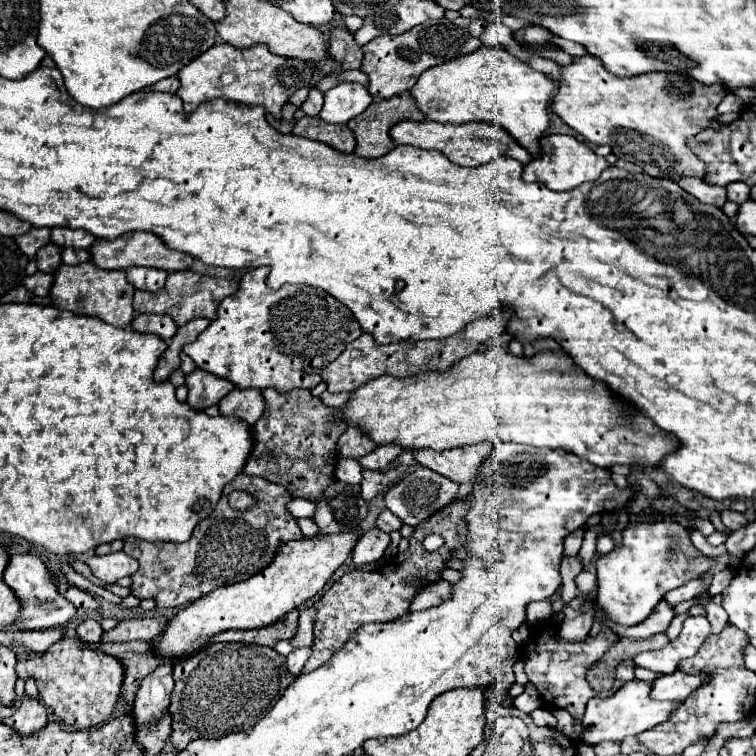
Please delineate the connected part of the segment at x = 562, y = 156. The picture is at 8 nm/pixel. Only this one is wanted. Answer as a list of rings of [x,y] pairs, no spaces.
[[[547,134],[541,138],[541,158],[531,160],[523,168],[523,180],[541,182],[553,192],[567,192],[567,190],[581,186],[583,182],[597,180],[597,176],[607,168],[609,168],[609,162],[603,156],[597,156],[591,150],[591,146],[587,146],[585,142],[573,136],[565,136],[565,134]]]

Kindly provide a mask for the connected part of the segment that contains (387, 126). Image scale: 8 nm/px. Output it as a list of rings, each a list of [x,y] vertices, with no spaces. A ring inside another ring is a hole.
[[[409,92],[399,94],[391,100],[383,100],[377,106],[369,106],[361,116],[353,118],[347,124],[357,140],[355,154],[361,158],[379,158],[393,150],[395,142],[391,140],[389,130],[403,120],[425,120],[425,114],[417,108]]]

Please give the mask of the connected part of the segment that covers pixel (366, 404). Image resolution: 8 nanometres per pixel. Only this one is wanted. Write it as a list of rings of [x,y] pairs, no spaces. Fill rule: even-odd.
[[[493,346],[489,348],[487,352],[475,352],[463,360],[459,360],[451,372],[431,372],[431,374],[425,374],[425,376],[413,376],[413,378],[403,378],[403,380],[397,380],[397,378],[391,378],[391,376],[379,376],[379,378],[373,378],[371,382],[363,384],[361,388],[357,388],[349,402],[339,408],[339,412],[335,414],[335,420],[337,422],[345,422],[347,426],[357,426],[365,436],[369,436],[377,446],[381,444],[399,444],[403,450],[421,450],[421,448],[433,448],[433,450],[451,450],[451,448],[461,448],[461,446],[469,446],[469,444],[481,444],[481,442],[517,442],[517,444],[529,444],[529,446],[547,446],[547,448],[561,448],[561,450],[567,450],[567,452],[573,452],[575,456],[595,464],[595,466],[601,466],[601,468],[609,468],[613,464],[641,464],[641,466],[657,466],[659,460],[673,452],[677,448],[677,440],[673,440],[673,436],[669,436],[667,432],[663,434],[661,428],[657,428],[649,418],[645,416],[637,416],[635,414],[635,420],[633,416],[627,412],[625,406],[621,406],[615,396],[607,390],[607,386],[603,382],[597,382],[593,378],[589,378],[585,372],[581,372],[581,368],[577,368],[571,358],[563,352],[563,350],[557,350],[557,352],[539,352],[535,358],[517,358],[513,356],[511,352],[507,352],[503,346]]]

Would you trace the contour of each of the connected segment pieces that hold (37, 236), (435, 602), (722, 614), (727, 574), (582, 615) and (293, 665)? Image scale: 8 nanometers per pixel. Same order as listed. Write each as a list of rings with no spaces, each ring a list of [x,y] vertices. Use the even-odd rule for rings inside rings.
[[[33,228],[27,234],[21,234],[15,238],[17,246],[21,248],[21,252],[33,260],[35,254],[39,252],[39,248],[43,248],[45,244],[51,242],[51,228]]]
[[[439,580],[437,584],[431,584],[429,588],[423,588],[423,590],[415,596],[415,600],[413,600],[413,604],[411,604],[411,612],[439,606],[441,602],[449,600],[451,594],[453,594],[453,586],[451,586],[449,582],[445,582],[445,580]]]
[[[709,600],[707,604],[703,604],[703,608],[705,608],[707,620],[713,626],[713,634],[721,632],[721,628],[725,628],[725,624],[727,624],[727,612],[725,612],[725,608],[721,604],[715,604],[713,600]]]
[[[725,568],[725,570],[717,572],[717,574],[713,576],[713,580],[711,580],[711,586],[709,586],[709,596],[721,594],[721,590],[723,590],[725,586],[729,586],[729,582],[731,582],[733,574],[735,574],[735,572],[733,572],[731,568]]]
[[[587,600],[583,612],[575,612],[573,608],[567,606],[567,608],[563,608],[563,614],[565,614],[565,620],[559,626],[559,636],[565,642],[581,642],[581,640],[585,640],[589,636],[589,630],[593,626],[593,622],[595,622],[591,602]]]
[[[305,646],[305,648],[293,648],[293,652],[287,656],[287,666],[289,666],[289,672],[291,674],[301,674],[301,668],[305,664],[305,660],[309,660],[311,656],[311,648]]]

